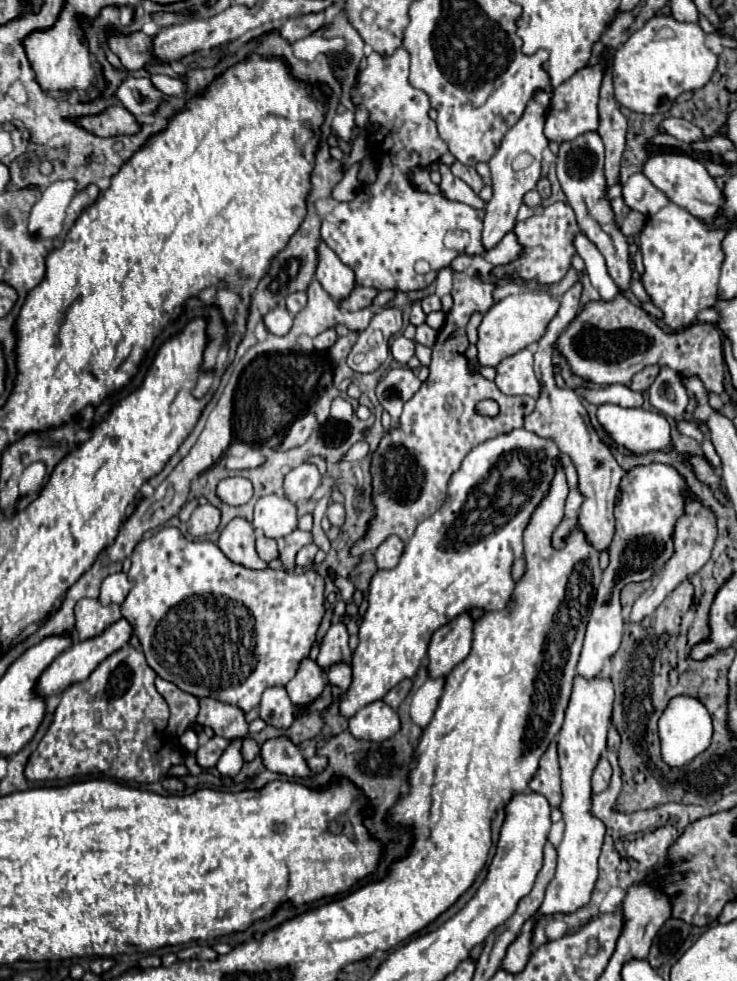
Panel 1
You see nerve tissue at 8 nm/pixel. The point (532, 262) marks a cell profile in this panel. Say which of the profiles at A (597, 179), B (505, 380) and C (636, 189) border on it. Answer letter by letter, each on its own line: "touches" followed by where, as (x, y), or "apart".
A: touches (575, 215)
B: apart
C: apart

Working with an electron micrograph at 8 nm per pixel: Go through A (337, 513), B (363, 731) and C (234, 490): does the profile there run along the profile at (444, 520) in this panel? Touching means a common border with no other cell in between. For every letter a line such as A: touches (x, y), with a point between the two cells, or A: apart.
A: apart
B: touches (364, 706)
C: apart

